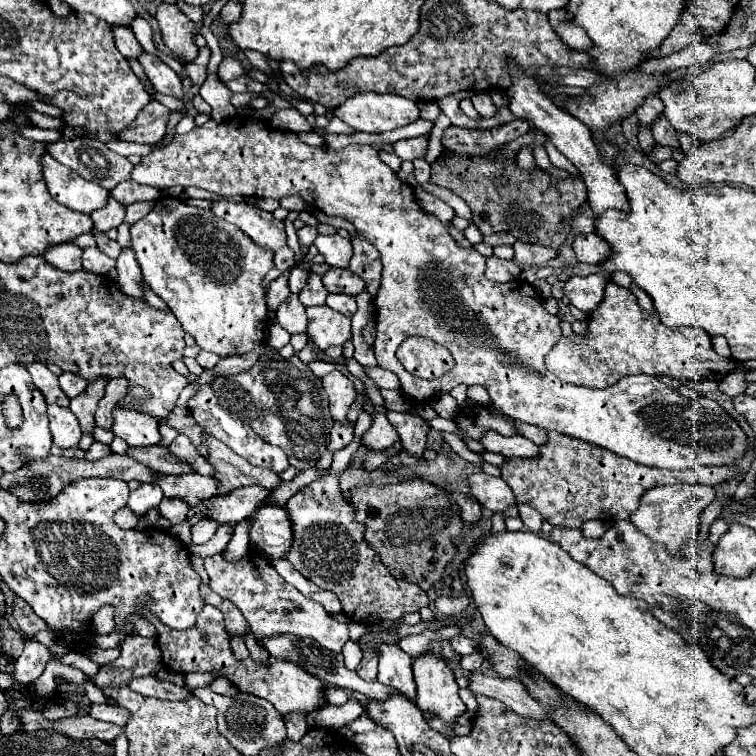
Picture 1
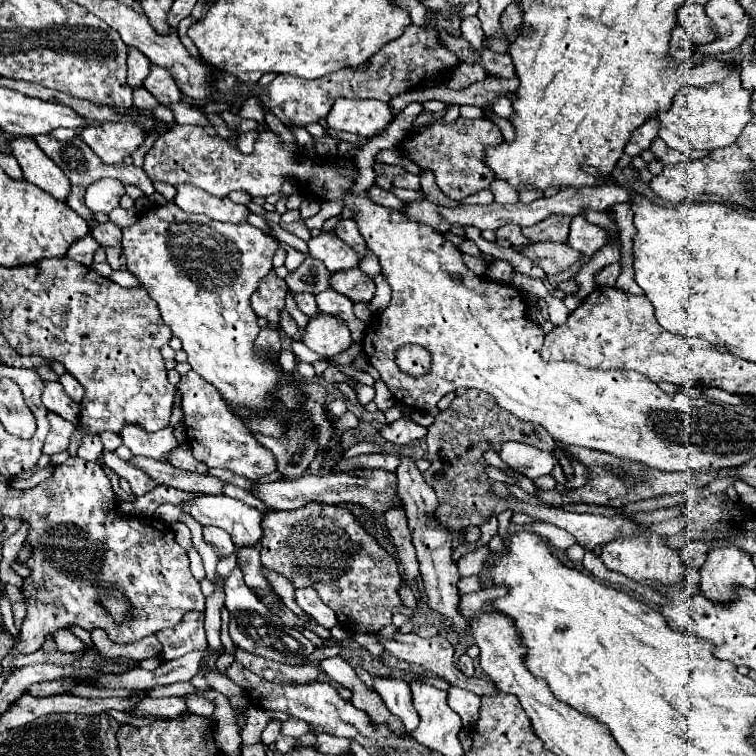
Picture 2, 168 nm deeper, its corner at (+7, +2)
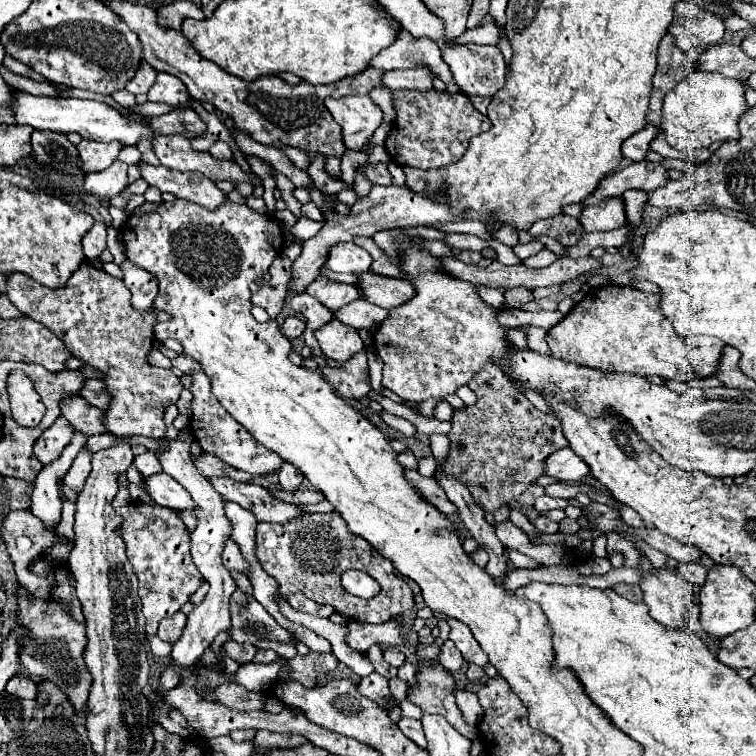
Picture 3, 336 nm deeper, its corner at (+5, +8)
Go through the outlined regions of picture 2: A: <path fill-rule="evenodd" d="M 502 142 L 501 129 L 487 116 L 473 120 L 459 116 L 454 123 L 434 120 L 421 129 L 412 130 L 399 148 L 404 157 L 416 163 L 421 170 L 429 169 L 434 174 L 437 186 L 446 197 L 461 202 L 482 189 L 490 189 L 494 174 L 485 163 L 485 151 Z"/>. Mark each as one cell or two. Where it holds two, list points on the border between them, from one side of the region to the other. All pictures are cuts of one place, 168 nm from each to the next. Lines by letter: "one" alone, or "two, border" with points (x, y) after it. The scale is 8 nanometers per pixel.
A: one

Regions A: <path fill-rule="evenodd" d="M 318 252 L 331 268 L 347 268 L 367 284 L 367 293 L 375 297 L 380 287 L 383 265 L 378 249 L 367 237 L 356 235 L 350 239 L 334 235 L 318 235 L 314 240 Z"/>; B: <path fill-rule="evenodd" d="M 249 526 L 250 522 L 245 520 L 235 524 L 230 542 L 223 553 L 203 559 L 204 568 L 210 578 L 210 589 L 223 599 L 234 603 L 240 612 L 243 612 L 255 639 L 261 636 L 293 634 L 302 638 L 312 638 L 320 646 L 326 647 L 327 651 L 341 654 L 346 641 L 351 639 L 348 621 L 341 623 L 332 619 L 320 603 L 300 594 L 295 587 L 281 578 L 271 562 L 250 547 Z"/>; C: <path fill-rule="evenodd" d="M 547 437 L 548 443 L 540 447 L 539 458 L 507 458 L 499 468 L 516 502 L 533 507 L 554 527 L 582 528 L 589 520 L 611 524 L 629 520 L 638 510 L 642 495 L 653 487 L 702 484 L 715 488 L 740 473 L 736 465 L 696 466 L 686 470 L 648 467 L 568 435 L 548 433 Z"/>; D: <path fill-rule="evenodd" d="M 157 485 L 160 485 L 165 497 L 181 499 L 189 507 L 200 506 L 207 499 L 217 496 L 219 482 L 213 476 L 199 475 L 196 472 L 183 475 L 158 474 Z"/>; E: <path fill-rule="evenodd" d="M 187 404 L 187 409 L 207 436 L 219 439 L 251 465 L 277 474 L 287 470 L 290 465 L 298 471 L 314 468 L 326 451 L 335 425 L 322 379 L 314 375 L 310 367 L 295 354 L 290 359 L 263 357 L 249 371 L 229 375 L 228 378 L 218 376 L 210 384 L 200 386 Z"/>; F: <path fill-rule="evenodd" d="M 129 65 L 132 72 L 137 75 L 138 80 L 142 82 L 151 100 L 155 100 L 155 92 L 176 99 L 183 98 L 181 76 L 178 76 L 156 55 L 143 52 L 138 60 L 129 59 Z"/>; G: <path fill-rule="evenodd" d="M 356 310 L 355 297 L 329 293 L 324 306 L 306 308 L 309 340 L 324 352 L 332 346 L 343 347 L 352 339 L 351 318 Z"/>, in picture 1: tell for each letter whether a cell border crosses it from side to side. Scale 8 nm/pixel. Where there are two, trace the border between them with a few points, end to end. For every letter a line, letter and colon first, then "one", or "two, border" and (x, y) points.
A: two, border (351, 238), (352, 256), (349, 259), (347, 268)
B: two, border (250, 547), (236, 562), (227, 562), (223, 558), (223, 553)
C: one
D: one
E: two, border (210, 384), (219, 404), (249, 424), (265, 440), (277, 445), (283, 451), (290, 464)
F: two, border (138, 60), (147, 76), (155, 91)
G: two, border (325, 304), (338, 311), (351, 317)

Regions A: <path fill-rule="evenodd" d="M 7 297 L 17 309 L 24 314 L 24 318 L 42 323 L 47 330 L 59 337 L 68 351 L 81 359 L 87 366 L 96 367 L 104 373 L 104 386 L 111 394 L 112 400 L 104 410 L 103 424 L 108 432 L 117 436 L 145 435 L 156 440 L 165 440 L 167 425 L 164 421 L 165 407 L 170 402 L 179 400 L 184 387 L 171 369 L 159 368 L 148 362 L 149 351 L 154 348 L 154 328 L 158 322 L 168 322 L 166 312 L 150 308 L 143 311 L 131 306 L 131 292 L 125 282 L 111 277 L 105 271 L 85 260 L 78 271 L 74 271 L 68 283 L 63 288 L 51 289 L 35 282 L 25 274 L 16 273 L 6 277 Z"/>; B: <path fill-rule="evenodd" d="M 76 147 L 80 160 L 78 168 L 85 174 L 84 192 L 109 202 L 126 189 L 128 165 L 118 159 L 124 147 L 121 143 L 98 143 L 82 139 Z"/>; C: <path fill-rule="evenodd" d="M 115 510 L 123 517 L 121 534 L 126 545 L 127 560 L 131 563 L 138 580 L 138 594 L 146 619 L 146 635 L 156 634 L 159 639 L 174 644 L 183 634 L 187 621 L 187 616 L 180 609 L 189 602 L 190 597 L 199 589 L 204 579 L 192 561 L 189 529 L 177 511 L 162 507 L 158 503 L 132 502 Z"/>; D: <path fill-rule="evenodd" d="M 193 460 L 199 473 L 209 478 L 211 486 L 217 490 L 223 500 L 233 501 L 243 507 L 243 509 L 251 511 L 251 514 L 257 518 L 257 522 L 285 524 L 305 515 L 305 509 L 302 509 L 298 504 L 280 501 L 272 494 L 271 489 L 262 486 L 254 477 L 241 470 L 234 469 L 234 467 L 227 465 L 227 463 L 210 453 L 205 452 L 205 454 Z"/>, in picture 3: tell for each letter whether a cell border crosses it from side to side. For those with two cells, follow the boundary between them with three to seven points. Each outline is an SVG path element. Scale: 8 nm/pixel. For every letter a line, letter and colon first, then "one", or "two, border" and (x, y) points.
A: one
B: two, border (117, 159), (105, 168), (96, 172), (90, 172), (85, 176)
C: two, border (179, 611), (177, 610), (170, 616), (163, 618), (157, 625), (156, 634)
D: two, border (209, 478), (229, 476), (240, 482), (255, 480)

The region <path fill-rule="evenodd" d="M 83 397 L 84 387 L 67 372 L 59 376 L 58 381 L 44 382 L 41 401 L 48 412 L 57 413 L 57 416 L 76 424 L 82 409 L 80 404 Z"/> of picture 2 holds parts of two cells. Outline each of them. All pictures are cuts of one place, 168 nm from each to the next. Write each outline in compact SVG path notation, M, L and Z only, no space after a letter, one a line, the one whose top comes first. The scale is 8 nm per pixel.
M68 372L59 376L58 381L72 401L81 404L84 397L84 387L79 384L79 381L75 380L75 377L71 376Z
M45 381L41 395L42 405L45 405L48 412L57 413L57 416L72 421L73 424L79 420L81 407L79 403L72 401L65 393L59 381Z

